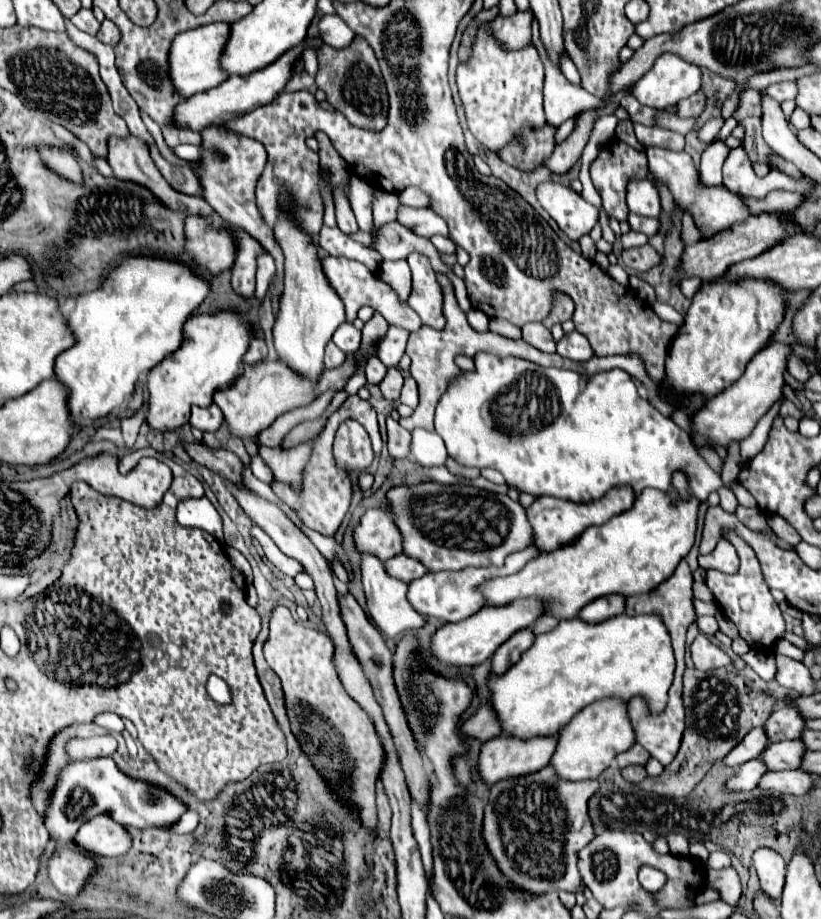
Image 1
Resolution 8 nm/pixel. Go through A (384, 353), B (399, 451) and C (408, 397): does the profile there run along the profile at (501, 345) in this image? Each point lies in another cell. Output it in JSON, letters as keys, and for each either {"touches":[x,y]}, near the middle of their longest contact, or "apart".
{"A":{"touches":[407,342]},"B":{"touches":[403,427]},"C":{"touches":[417,390]}}

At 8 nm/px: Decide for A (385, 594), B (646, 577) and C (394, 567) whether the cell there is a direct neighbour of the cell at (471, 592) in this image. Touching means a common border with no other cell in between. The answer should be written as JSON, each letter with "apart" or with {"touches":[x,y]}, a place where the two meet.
{"A":{"touches":[413,605]},"B":{"touches":[482,591]},"C":{"touches":[418,578]}}

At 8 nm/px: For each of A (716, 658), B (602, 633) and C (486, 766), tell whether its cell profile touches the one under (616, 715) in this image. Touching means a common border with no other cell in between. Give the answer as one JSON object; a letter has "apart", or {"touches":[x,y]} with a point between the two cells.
{"A":"apart","B":{"touches":[591,703]},"C":{"touches":[555,747]}}

